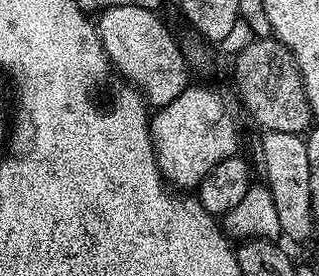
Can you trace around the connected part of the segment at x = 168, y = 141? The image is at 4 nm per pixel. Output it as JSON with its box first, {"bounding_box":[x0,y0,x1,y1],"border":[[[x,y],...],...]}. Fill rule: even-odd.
{"bounding_box":[151,86,238,190],"border":[[[186,86],[183,94],[175,98],[166,108],[156,109],[151,120],[151,131],[153,134],[153,148],[157,151],[158,164],[166,181],[172,182],[178,189],[193,190],[197,185],[219,166],[227,158],[238,155],[237,148],[237,120],[229,113],[225,100],[213,88],[193,88]]]}

